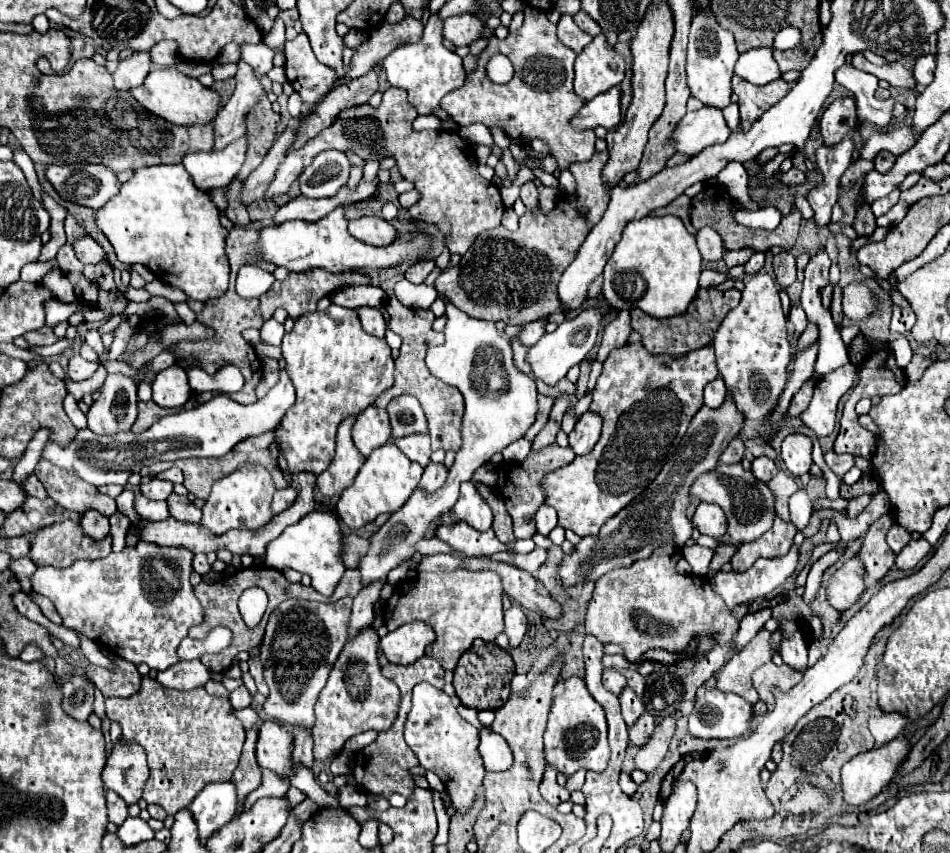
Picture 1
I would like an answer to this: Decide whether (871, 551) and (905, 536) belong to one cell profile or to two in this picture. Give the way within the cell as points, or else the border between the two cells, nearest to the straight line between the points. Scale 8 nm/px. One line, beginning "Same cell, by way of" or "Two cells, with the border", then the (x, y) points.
Two cells, with the border (896, 524), (894, 527), (891, 527), (891, 530), (887, 533), (886, 536), (886, 540), (889, 544), (889, 547), (891, 547), (891, 549), (896, 554)

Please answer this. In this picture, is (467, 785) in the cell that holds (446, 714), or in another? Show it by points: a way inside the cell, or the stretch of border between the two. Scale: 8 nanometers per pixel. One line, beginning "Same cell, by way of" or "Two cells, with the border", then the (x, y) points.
Same cell, by way of (456, 752)

